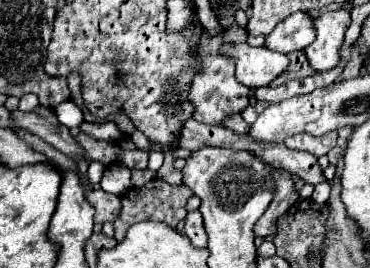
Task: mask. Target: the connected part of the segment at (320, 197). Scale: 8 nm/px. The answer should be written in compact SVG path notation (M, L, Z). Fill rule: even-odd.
M321 182L321 184L315 184L315 192L313 192L313 202L317 202L317 204L327 204L327 200L329 200L329 190L331 190L331 186L329 186L329 182Z

